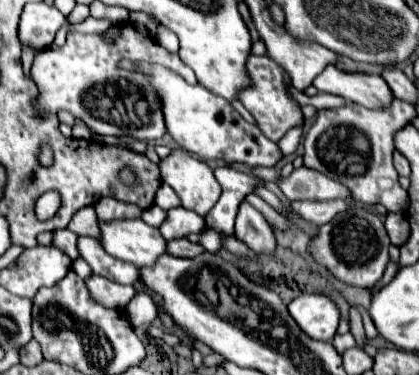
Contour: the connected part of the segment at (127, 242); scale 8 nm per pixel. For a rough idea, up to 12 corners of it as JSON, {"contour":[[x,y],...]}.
{"contour":[[141,218],[99,220],[103,250],[149,266],[165,254],[159,230]]}

